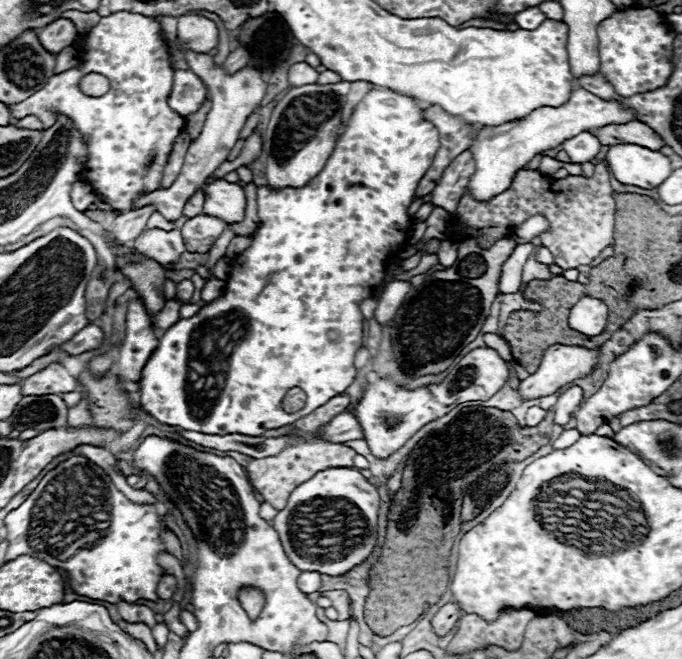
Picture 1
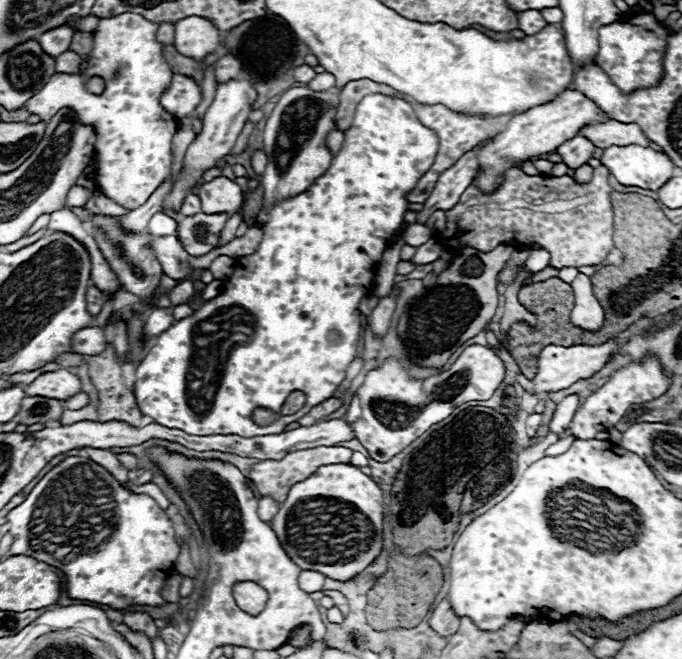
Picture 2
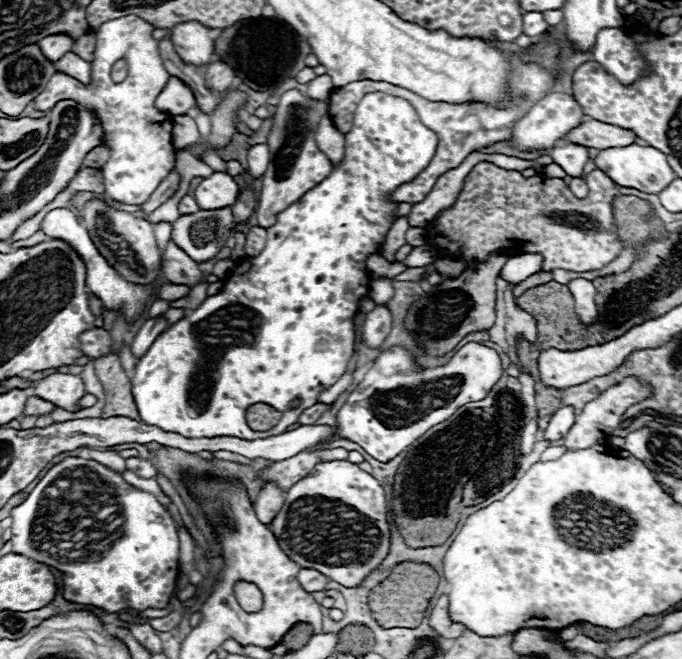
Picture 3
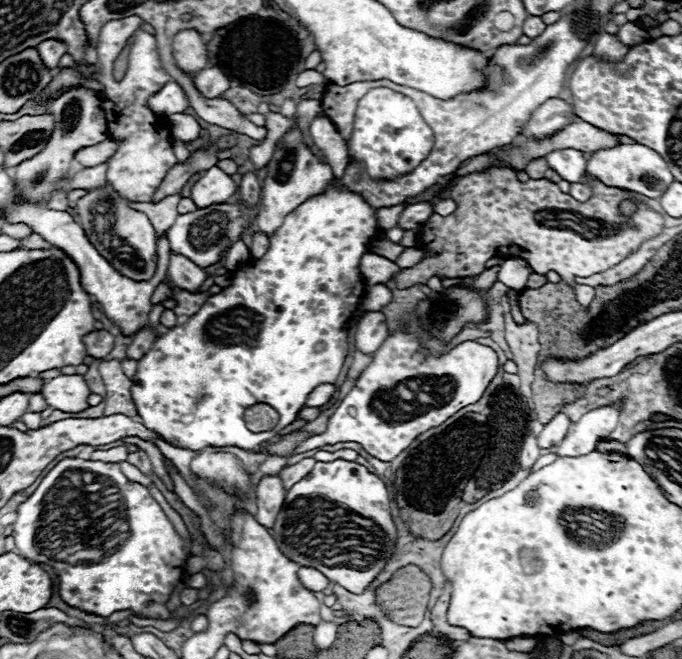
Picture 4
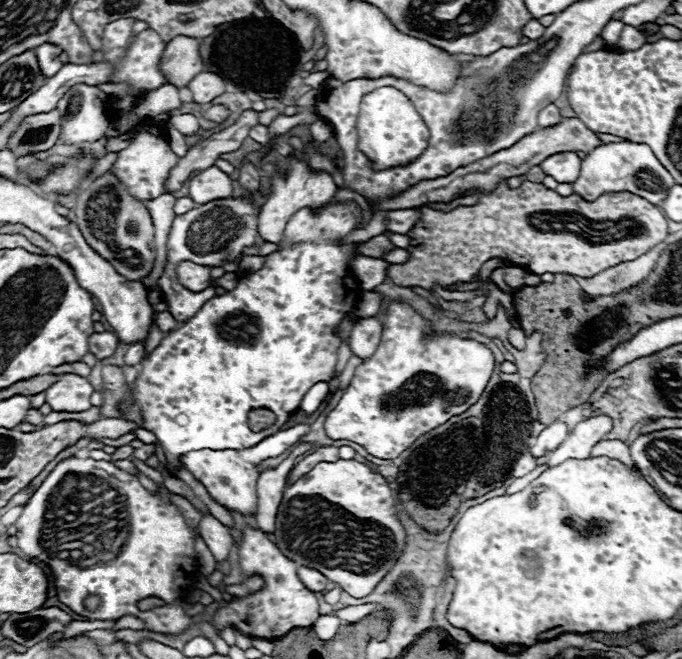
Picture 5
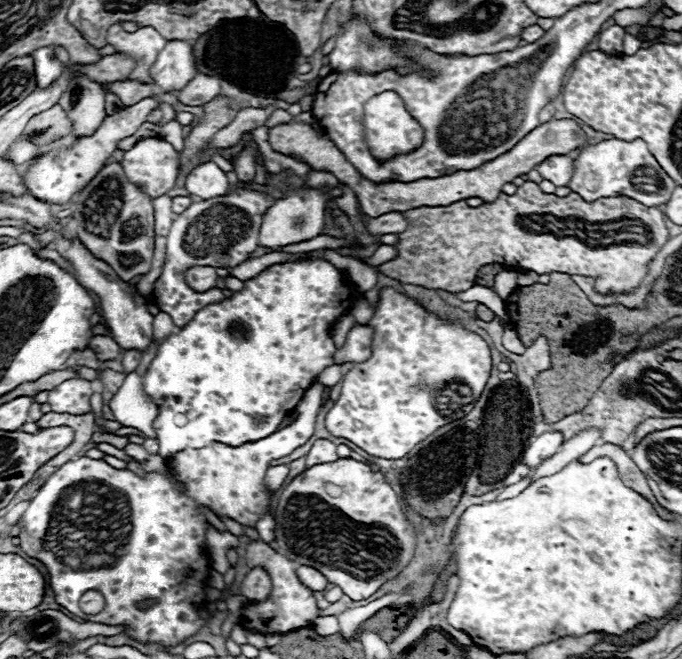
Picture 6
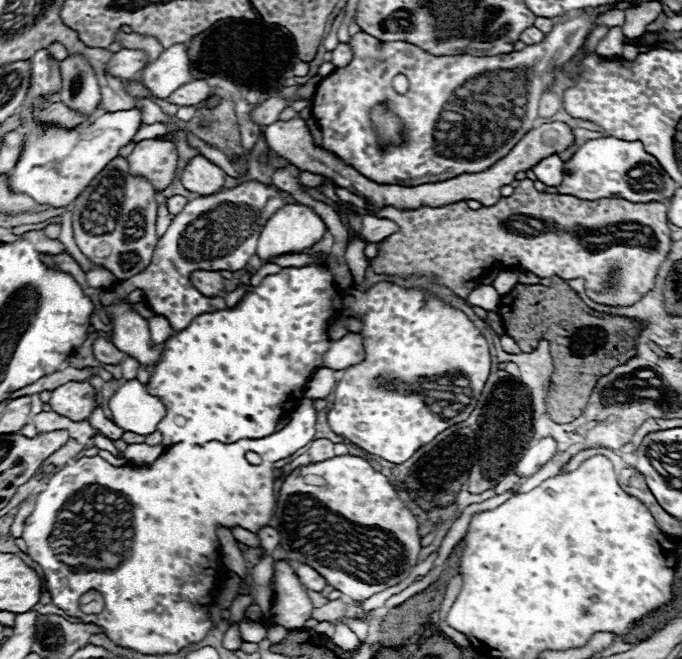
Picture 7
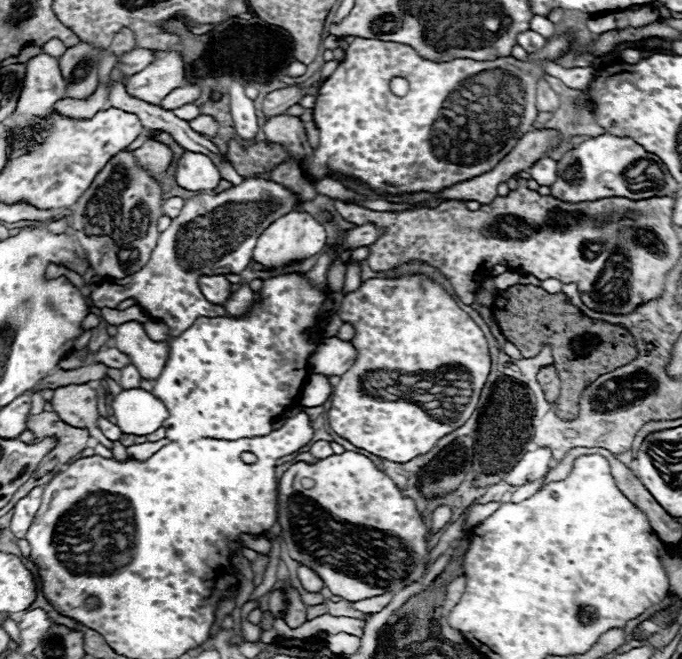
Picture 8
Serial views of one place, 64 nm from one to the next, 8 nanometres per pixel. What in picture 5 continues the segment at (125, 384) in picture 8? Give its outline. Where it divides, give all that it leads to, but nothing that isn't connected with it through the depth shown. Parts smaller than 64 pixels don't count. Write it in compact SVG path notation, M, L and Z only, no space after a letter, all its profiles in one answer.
M138 342L138 344L132 344L128 348L128 352L124 356L124 362L126 362L126 366L136 366L136 364L142 362L142 358L144 358L144 344Z

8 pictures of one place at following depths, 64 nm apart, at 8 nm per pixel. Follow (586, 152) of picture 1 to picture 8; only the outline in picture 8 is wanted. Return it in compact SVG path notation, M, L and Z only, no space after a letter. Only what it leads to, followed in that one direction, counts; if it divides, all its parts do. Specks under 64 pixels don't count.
M542 156L532 168L530 168L532 180L536 180L540 186L550 186L556 180L556 160Z

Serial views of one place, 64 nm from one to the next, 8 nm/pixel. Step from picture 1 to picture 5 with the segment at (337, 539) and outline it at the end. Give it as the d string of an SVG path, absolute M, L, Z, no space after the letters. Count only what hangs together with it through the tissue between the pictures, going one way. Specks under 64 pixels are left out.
M356 460L320 462L288 486L270 540L286 558L322 572L352 598L368 596L406 548L406 532L388 482Z

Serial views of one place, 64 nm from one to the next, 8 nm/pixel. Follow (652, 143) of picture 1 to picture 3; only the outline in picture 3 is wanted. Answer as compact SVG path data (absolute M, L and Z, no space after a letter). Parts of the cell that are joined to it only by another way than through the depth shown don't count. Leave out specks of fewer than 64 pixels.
M584 120L576 128L572 128L562 144L580 144L586 148L614 148L622 144L632 144L636 136L632 132L626 132L622 128L614 128L596 120Z

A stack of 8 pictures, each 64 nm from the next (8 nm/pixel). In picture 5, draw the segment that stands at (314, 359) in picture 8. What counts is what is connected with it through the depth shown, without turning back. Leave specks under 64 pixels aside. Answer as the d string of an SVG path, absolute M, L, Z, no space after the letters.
M366 318L358 320L350 332L350 352L362 360L370 358L380 342L382 324L378 318Z

